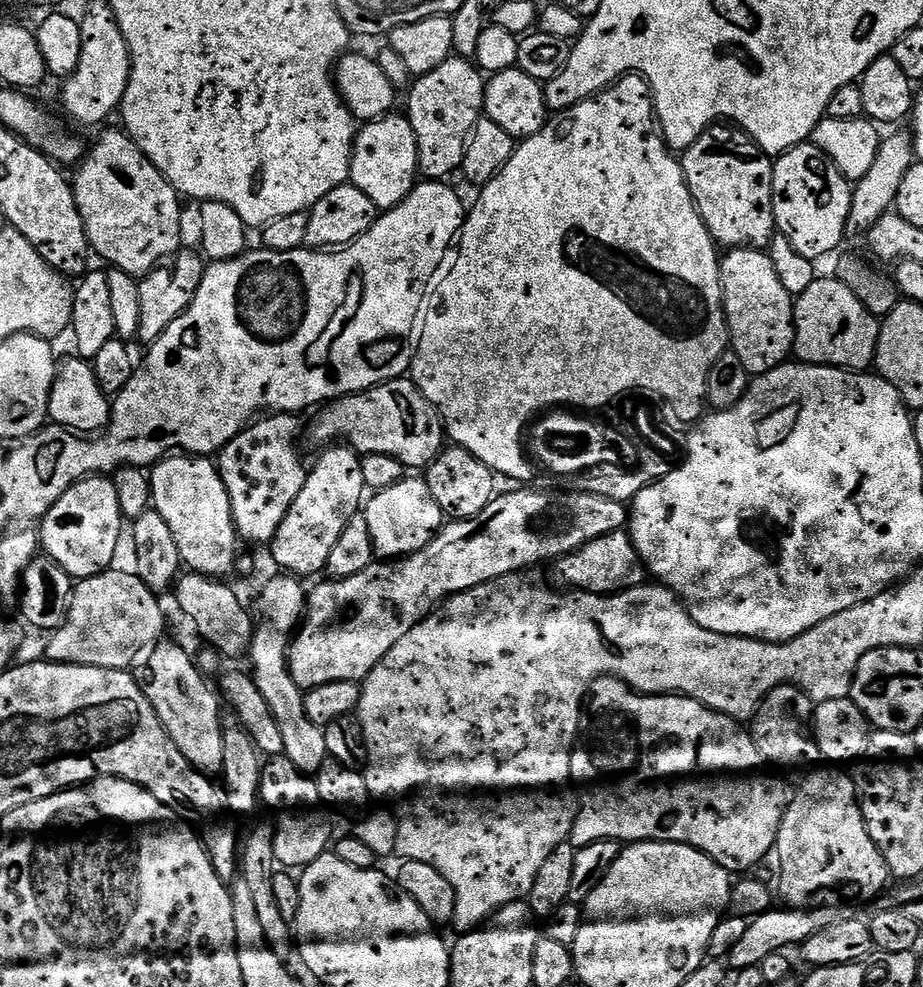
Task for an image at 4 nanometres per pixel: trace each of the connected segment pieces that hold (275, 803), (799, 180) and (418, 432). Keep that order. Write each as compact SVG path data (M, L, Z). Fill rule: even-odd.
M285 755L271 757L271 759L261 767L260 804L268 808L285 808L285 810L288 811L280 821L275 821L274 824L274 831L276 833L276 837L274 838L274 854L276 855L277 865L283 866L288 870L303 870L329 851L330 840L328 844L327 826L312 812L296 812L299 808L312 808L320 804L320 795L318 794L316 781L311 775L300 772L298 767L294 766Z
M811 142L797 144L780 153L773 163L774 218L779 235L790 238L790 246L807 260L814 261L820 254L841 247L846 240L853 185L834 166L834 162Z
M410 378L388 380L377 388L367 388L364 392L355 392L353 396L341 396L339 400L325 403L317 412L320 413L313 418L312 425L309 428L307 425L306 436L320 444L319 446L343 442L357 454L390 454L401 460L408 470L427 469L446 447L446 429L440 413L432 407L432 403L420 393L420 388Z

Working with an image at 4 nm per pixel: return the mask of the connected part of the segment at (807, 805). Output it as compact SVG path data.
M823 766L824 768L816 768L813 772L808 772L796 784L796 793L791 793L790 799L787 801L784 809L784 817L780 823L778 830L778 838L776 839L776 847L774 856L780 859L780 892L778 888L778 896L780 896L785 905L789 908L801 908L809 910L811 908L835 908L839 909L840 904L860 904L863 900L872 900L884 887L889 887L890 873L886 862L882 858L882 854L878 850L878 846L874 846L874 842L870 838L870 834L866 830L866 822L862 818L862 810L860 804L856 801L856 788L852 784L851 779L847 775L844 776L843 771L833 770L831 767Z

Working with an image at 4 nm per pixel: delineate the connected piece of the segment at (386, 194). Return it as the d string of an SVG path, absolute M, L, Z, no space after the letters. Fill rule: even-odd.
M389 114L383 116L381 120L369 120L357 131L356 141L352 143L352 165L348 171L350 182L370 202L374 202L377 210L387 210L398 206L412 192L418 183L418 142L414 134L414 126L409 122L407 115Z

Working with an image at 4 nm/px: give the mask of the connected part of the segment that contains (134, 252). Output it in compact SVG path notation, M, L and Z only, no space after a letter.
M119 127L104 132L96 140L96 145L87 149L86 155L75 169L74 191L76 205L82 214L84 232L93 253L96 252L117 272L125 272L137 278L143 278L161 262L175 257L181 251L180 245L180 193L170 186L170 182L146 158L146 154L127 132Z

